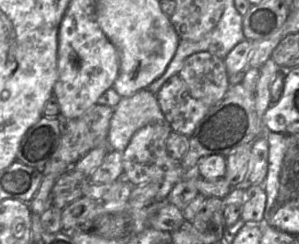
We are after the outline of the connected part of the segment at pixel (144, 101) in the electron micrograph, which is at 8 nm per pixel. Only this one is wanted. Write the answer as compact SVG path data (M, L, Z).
M142 89L130 97L122 97L114 108L107 138L111 150L123 152L140 128L165 122L155 94Z

